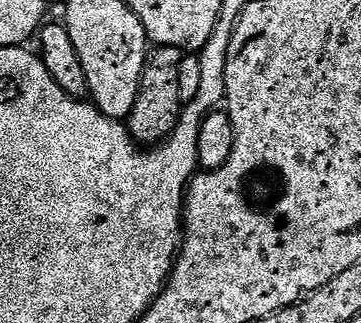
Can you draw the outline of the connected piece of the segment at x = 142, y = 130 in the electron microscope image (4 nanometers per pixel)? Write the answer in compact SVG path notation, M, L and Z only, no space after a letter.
M155 46L147 53L147 61L141 74L141 86L137 94L137 102L133 106L130 116L125 123L132 140L139 146L154 146L162 144L170 136L175 127L179 125L179 114L185 107L185 101L181 98L181 70L180 62L183 61L184 52L173 46Z

